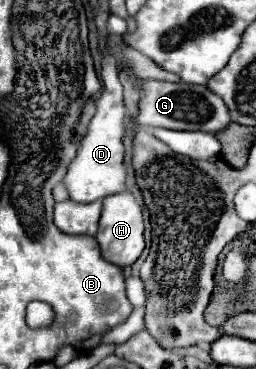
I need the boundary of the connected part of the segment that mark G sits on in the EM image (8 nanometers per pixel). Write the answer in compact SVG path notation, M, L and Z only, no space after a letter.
M142 82L142 98L140 98L140 112L136 122L140 126L162 126L170 130L202 130L202 132L222 132L228 128L230 114L212 90L206 86L196 86L196 84L186 84L186 82Z

